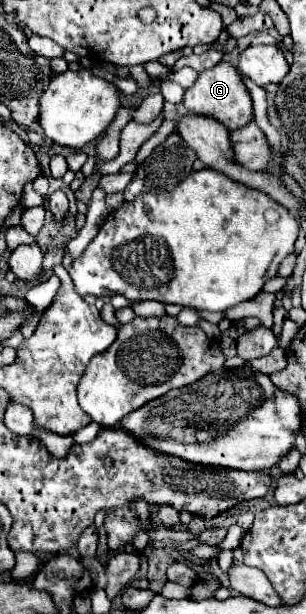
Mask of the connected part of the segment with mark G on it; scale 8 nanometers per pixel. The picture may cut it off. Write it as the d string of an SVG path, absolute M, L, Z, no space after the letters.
M220 61L212 69L206 69L200 73L196 83L184 93L184 107L192 115L204 115L204 117L212 117L212 119L220 121L230 131L240 129L252 121L250 93L246 89L246 85L242 83L238 71L230 63L224 63L224 61Z

